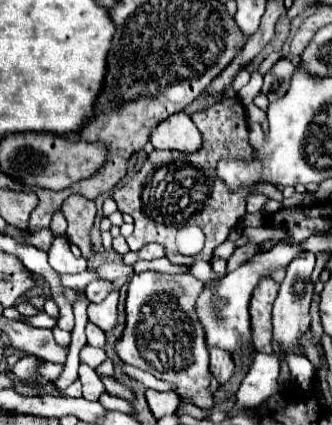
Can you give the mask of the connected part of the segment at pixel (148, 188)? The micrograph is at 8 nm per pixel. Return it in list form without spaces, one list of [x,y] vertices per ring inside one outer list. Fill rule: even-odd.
[[[227,98],[215,106],[191,116],[195,126],[203,134],[203,148],[195,154],[181,154],[173,150],[153,150],[143,168],[127,180],[127,184],[113,190],[113,200],[119,212],[127,212],[135,220],[135,230],[127,238],[129,250],[139,250],[145,244],[157,242],[165,248],[165,258],[171,264],[191,264],[191,260],[211,260],[219,244],[223,244],[229,232],[245,216],[245,192],[227,192],[223,182],[215,176],[217,160],[221,158],[249,158],[251,146],[247,140],[245,110],[237,98]],[[183,226],[199,226],[205,232],[205,248],[193,256],[181,256],[175,252],[175,230]]]

